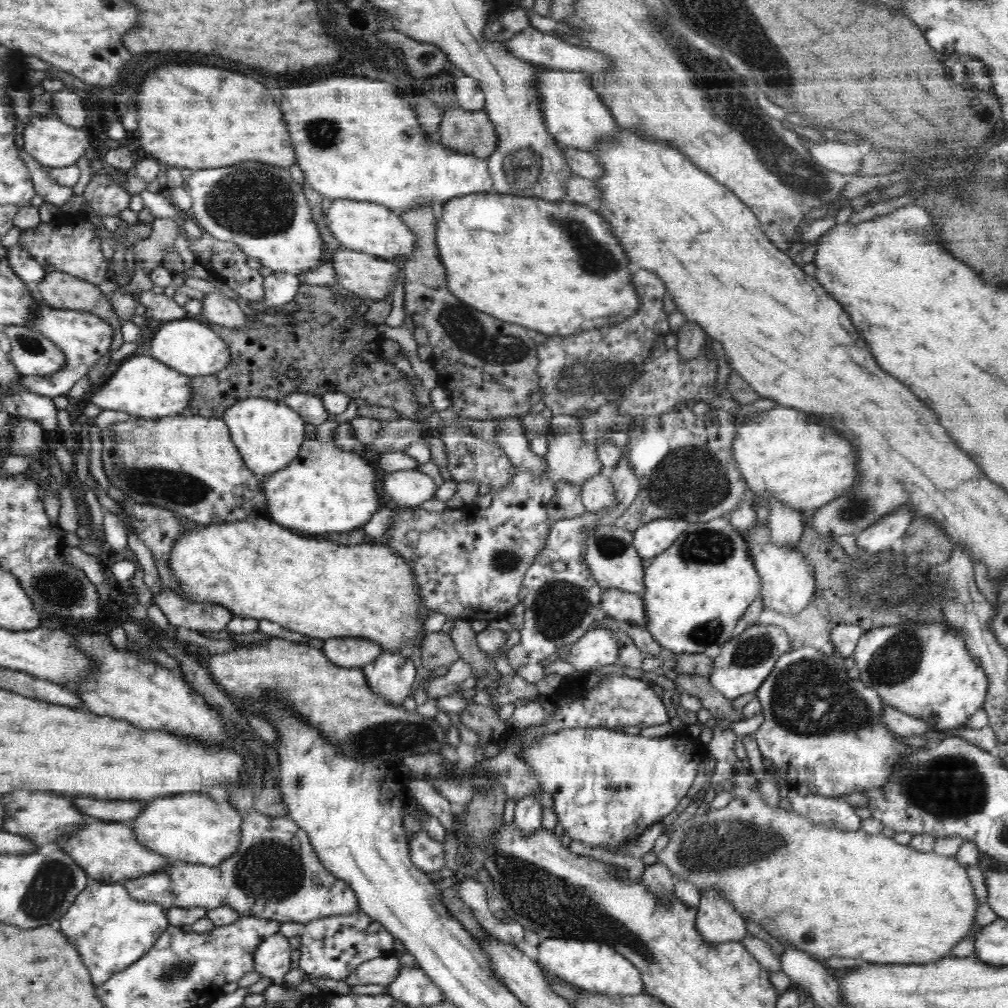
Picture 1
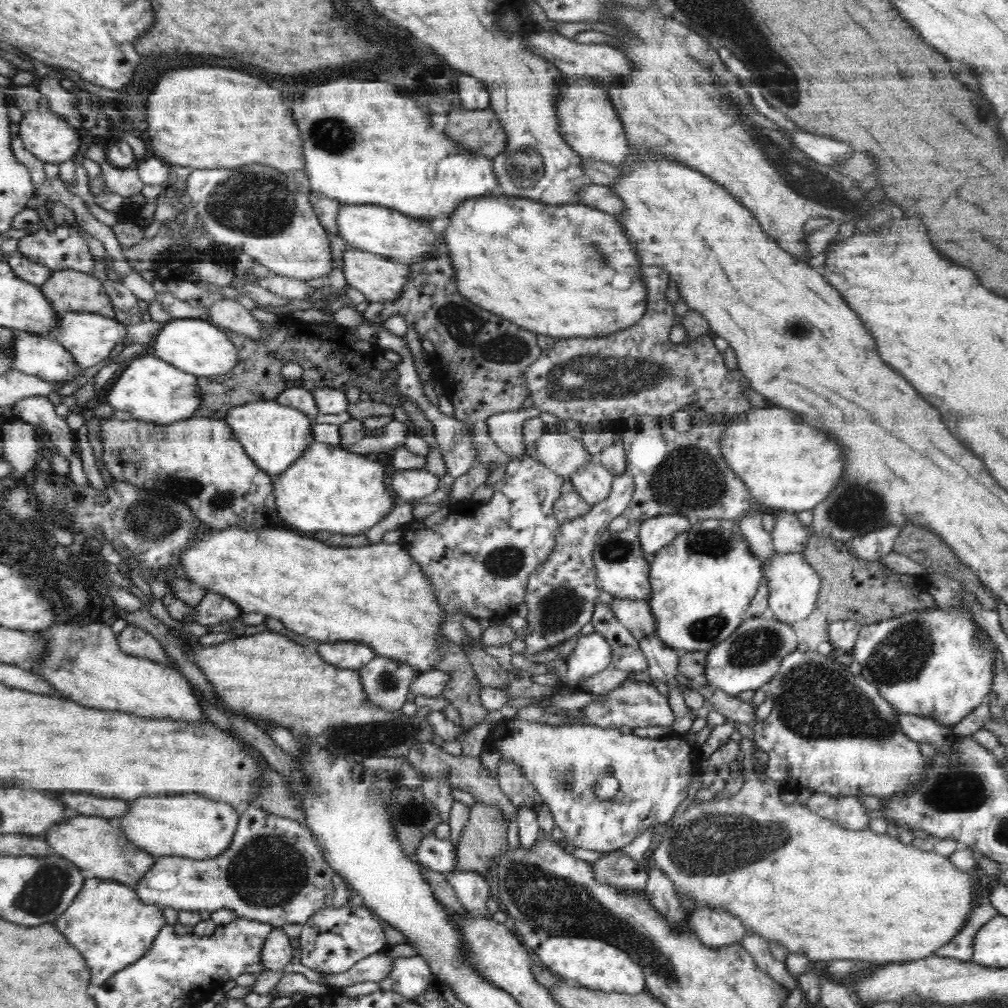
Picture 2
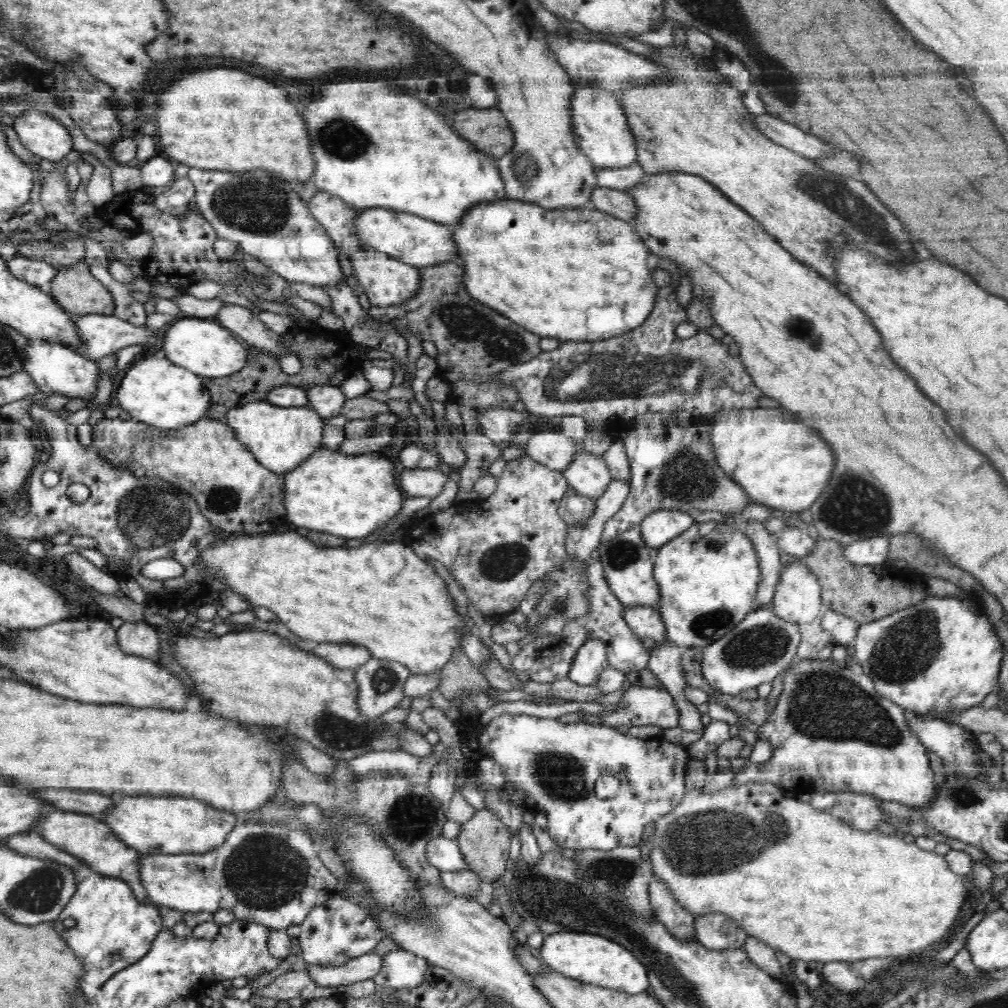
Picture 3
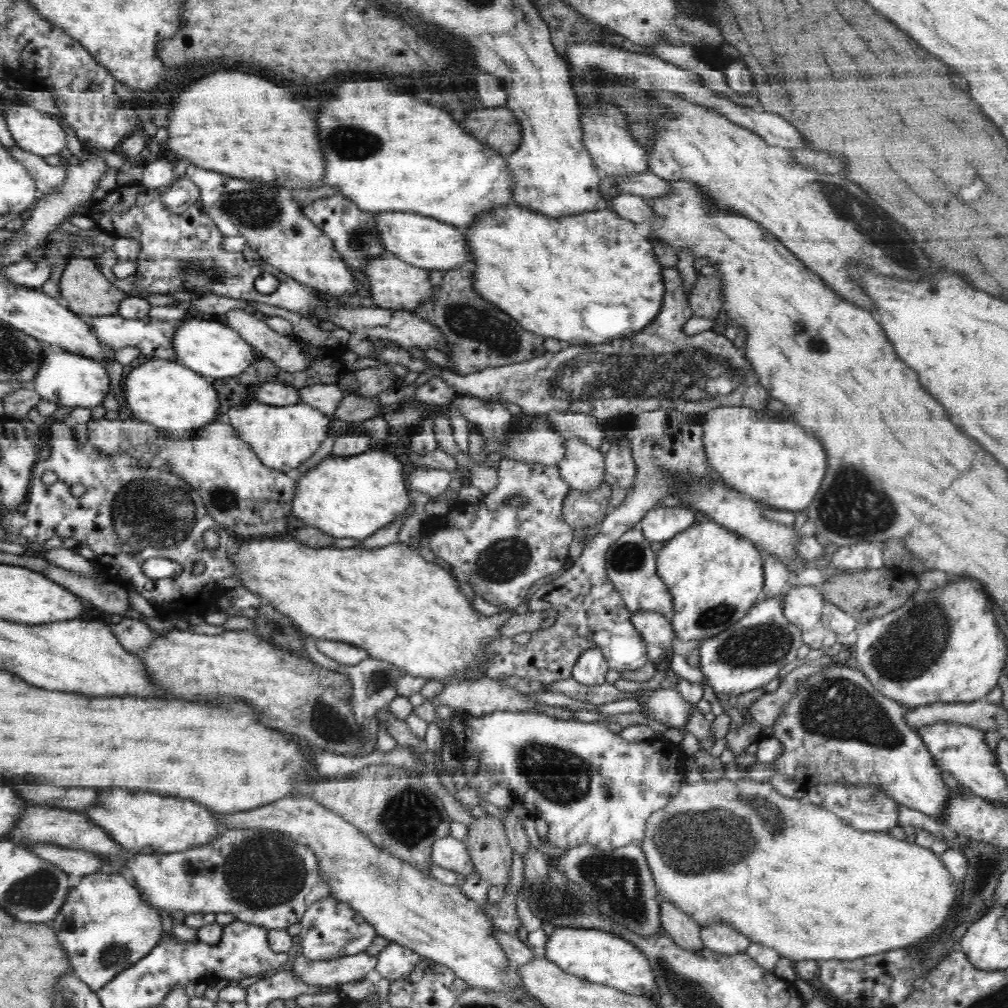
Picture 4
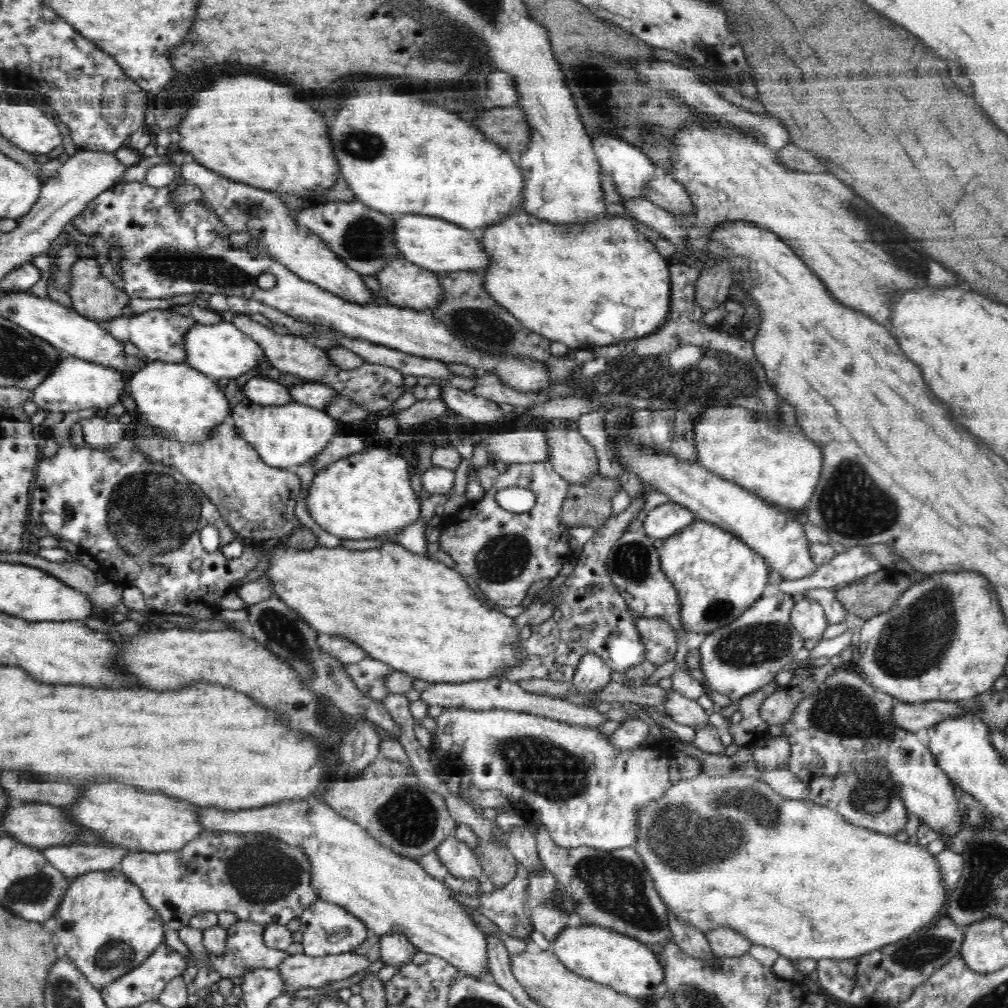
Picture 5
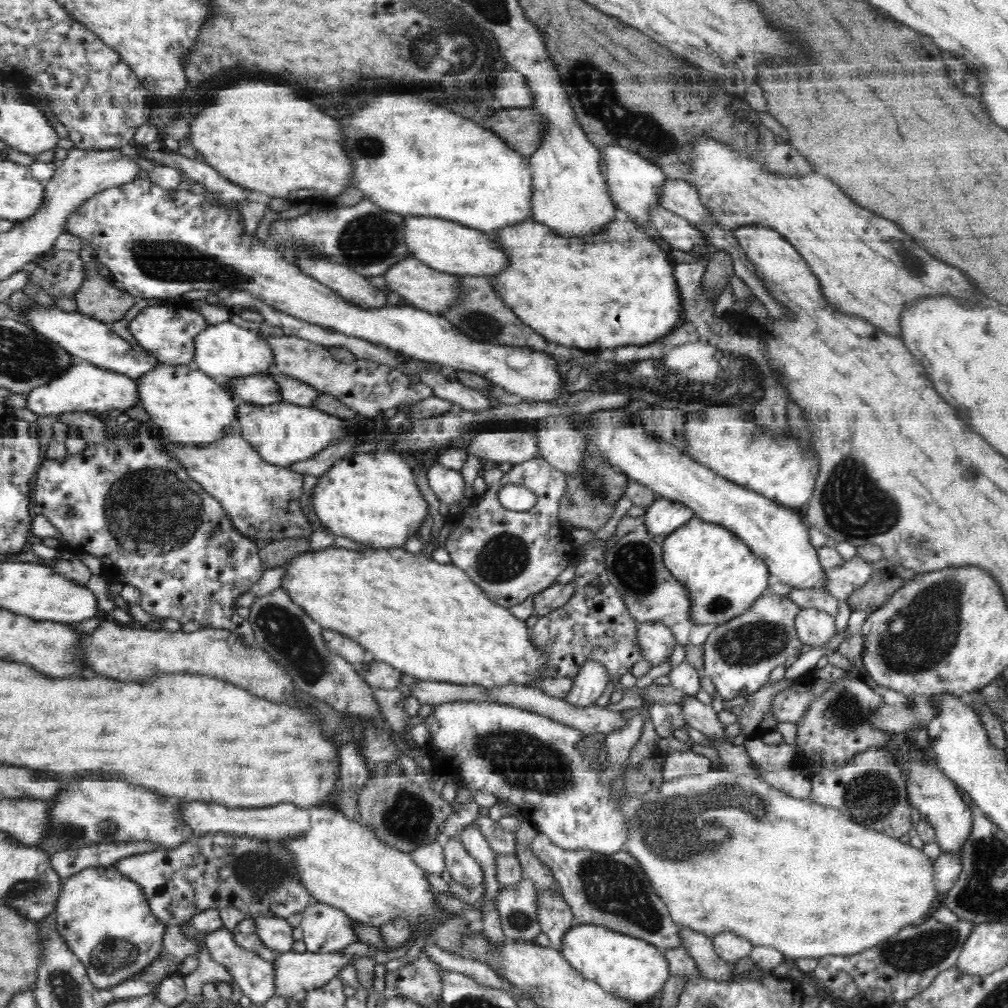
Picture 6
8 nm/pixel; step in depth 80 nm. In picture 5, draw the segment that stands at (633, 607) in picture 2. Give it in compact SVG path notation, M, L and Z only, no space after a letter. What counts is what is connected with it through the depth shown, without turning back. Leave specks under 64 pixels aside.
M662 618L636 619L637 631L645 649L645 659L654 665L664 665L677 655L676 632Z

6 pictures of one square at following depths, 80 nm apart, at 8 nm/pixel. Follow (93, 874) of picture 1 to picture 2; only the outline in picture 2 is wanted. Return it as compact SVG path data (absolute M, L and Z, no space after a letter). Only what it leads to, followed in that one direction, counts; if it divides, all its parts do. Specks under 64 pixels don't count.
M71 813L69 818L50 826L46 839L54 847L56 855L67 858L83 873L101 880L112 879L132 888L136 888L154 863L153 855L126 840L126 833L109 819Z

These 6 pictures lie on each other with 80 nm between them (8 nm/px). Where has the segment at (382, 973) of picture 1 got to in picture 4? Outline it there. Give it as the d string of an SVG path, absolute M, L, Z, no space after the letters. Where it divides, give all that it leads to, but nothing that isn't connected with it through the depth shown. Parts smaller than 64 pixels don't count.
M365 952L326 960L310 960L302 954L295 958L291 970L307 985L332 987L366 977L376 968L377 962L376 955Z

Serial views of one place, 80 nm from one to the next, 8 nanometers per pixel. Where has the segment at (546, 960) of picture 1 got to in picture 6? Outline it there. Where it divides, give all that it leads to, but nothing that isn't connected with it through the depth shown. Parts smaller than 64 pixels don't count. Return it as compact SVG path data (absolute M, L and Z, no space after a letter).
M575 924L566 931L559 952L586 979L596 982L604 991L623 1000L636 1000L636 1004L644 1004L644 1000L663 988L663 984L670 980L669 962L660 954L656 946L634 936L622 934L603 926L594 924Z

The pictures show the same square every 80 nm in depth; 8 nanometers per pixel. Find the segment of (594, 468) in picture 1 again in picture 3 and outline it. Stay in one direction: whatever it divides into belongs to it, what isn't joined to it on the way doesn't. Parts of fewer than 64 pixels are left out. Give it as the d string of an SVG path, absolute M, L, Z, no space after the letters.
M538 432L526 446L526 454L531 459L549 467L550 470L563 472L570 463L578 446L574 439L558 432Z

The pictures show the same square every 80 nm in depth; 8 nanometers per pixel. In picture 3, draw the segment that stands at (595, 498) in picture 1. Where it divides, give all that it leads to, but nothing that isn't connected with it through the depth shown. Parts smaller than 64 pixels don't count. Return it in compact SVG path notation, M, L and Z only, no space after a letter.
M582 444L575 448L570 463L563 472L569 488L578 494L600 498L613 481L606 461L600 455L586 452Z

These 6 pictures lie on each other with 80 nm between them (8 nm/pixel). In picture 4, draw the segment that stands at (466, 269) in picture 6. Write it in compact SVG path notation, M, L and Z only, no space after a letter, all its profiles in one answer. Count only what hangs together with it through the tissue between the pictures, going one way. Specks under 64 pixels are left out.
M378 212L376 213L377 230L385 252L392 253L404 262L421 269L446 270L458 269L464 262L471 264L472 247L466 246L464 234L460 234L454 225L444 224L441 220L416 213Z

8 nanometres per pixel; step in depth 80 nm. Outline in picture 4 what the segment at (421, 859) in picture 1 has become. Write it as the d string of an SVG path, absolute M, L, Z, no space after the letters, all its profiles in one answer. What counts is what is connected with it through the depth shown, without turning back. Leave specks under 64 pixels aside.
M450 835L439 838L432 845L431 862L454 871L459 878L475 872L474 863L465 842Z

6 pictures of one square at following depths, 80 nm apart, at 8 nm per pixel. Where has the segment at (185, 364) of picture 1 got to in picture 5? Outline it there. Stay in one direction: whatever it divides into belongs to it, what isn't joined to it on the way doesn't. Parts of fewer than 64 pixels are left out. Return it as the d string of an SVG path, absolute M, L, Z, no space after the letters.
M229 318L218 324L196 324L186 331L185 362L210 378L236 378L267 363L264 347L238 329Z

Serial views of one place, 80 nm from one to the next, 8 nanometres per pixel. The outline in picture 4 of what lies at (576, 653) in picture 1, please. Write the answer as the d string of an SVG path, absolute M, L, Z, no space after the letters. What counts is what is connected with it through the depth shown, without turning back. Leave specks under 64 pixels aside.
M586 649L574 666L572 677L586 686L605 682L606 673L610 670L602 649Z

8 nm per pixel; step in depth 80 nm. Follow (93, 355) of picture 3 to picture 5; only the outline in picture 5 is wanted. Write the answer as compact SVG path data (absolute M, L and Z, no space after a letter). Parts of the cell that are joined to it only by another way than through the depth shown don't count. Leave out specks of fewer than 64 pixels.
M160 308L146 310L144 314L120 318L102 323L114 338L120 339L122 343L132 342L140 350L143 357L149 361L162 361L167 363L184 363L184 337L187 330L198 324L198 320L193 315L178 316L170 312L160 312Z

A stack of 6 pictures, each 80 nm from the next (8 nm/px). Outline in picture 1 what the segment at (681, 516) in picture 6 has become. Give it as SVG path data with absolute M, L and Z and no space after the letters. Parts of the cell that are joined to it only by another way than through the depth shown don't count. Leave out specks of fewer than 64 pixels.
M660 518L648 522L634 533L634 547L643 559L653 559L664 550L667 550L685 532L688 522L684 519Z

